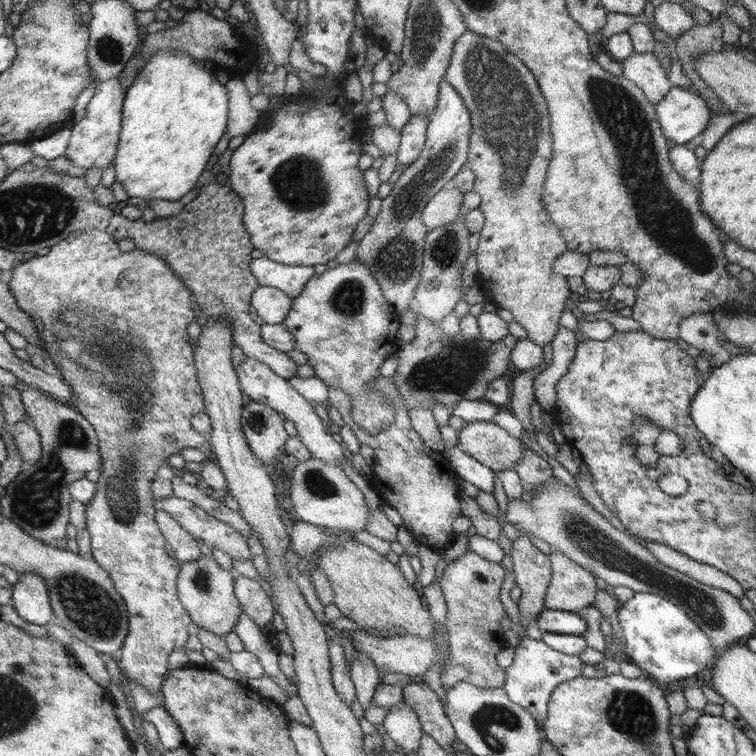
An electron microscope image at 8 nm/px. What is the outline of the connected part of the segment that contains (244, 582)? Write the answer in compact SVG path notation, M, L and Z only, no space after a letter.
M235 574L234 588L242 610L256 623L256 626L260 627L260 630L272 623L274 618L272 600L258 582Z

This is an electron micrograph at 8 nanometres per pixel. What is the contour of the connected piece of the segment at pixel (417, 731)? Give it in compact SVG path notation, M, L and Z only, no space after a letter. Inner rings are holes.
M402 700L388 708L383 725L388 736L406 754L420 749L424 730L418 715L406 701Z

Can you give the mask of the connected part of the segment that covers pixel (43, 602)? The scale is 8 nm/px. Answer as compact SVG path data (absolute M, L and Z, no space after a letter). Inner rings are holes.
M24 573L12 590L11 604L20 617L30 623L46 626L52 618L53 605L50 604L49 588L44 577L38 573Z

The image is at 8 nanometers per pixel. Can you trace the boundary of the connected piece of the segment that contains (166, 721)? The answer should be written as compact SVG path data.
M164 705L150 708L142 714L141 720L148 720L158 731L157 740L162 743L162 750L177 750L186 747L185 737L176 721L166 712Z

